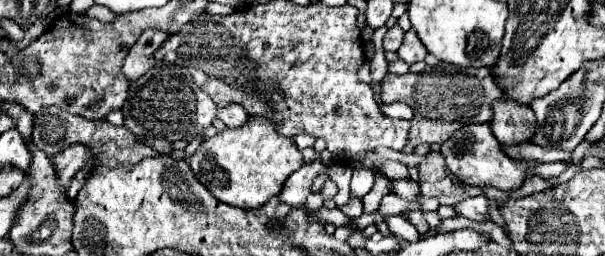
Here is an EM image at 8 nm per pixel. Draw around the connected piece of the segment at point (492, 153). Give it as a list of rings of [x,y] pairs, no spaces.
[[[466,125],[466,127],[458,129],[448,141],[442,143],[440,153],[444,155],[450,173],[452,173],[460,183],[464,183],[464,185],[478,185],[478,187],[488,187],[488,185],[490,185],[490,187],[496,187],[496,189],[502,189],[502,191],[512,191],[512,189],[518,189],[518,187],[522,185],[524,173],[526,173],[528,169],[532,169],[532,167],[528,167],[524,161],[512,161],[512,159],[504,153],[504,147],[496,141],[496,137],[494,137],[490,125]]]

